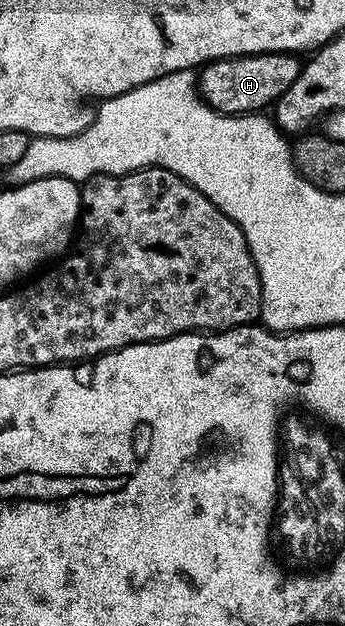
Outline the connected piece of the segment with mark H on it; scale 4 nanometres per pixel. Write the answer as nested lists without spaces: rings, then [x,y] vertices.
[[[286,52],[247,54],[206,62],[198,70],[198,93],[210,108],[220,114],[254,114],[269,109],[298,80],[302,62]]]

